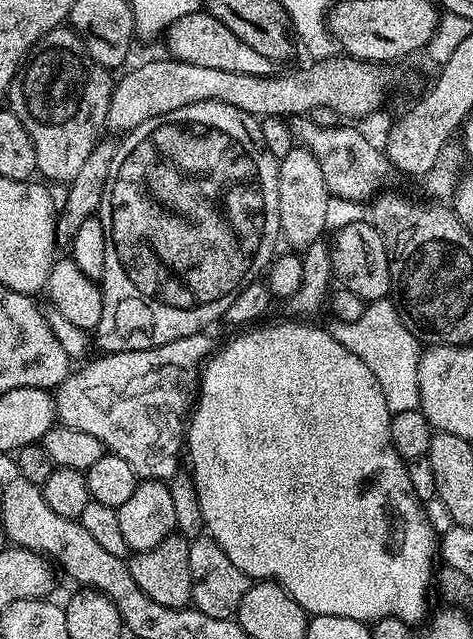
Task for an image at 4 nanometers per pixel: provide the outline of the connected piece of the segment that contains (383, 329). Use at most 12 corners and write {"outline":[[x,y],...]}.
{"outline":[[394,300],[327,333],[353,350],[394,414],[419,407],[421,341]]}

